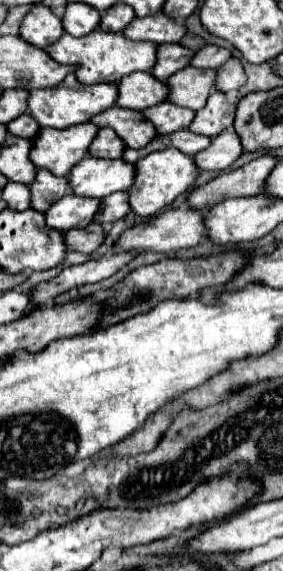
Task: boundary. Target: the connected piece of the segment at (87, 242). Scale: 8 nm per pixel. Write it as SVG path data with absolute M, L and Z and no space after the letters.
M89 224L81 230L67 230L63 232L63 242L67 248L83 254L93 254L103 244L103 230L99 224Z

